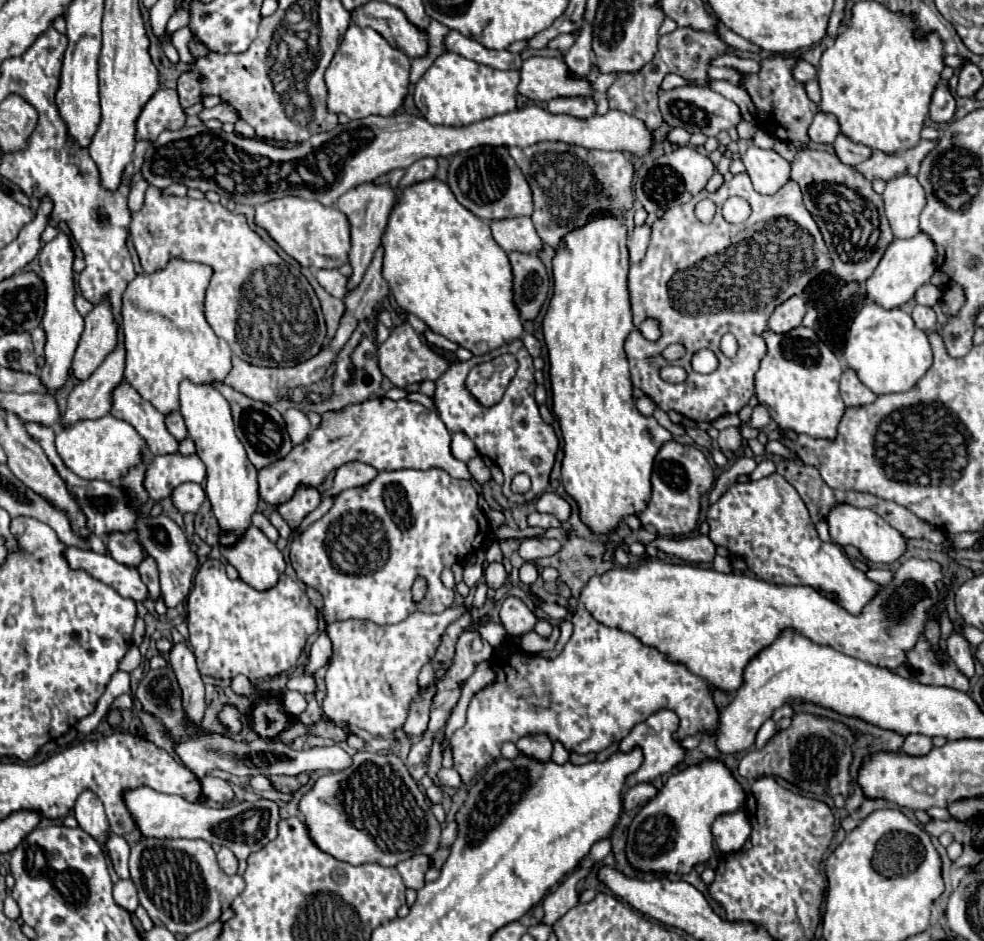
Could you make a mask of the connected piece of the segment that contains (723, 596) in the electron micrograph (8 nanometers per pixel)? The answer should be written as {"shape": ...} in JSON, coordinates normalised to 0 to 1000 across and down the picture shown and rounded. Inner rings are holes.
{"shape":[[[923,594],[909,607],[907,617],[894,624],[894,628],[886,634],[874,654],[864,654],[848,637],[821,622],[785,622],[754,609],[732,609],[705,600],[659,596],[644,607],[630,603],[602,613],[593,624],[589,639],[608,662],[644,675],[650,683],[669,690],[683,705],[693,705],[701,715],[713,719],[726,730],[746,736],[756,728],[758,707],[774,690],[783,688],[799,668],[805,668],[831,685],[841,685],[858,696],[911,713],[923,705],[921,694],[927,692],[929,685],[939,677],[943,660],[957,660],[965,624],[967,615],[959,611],[959,603],[955,598]],[[953,617],[959,620],[959,628],[953,626]]]}

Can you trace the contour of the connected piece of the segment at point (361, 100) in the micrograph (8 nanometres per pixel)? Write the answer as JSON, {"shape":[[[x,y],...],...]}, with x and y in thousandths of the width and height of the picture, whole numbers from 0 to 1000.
{"shape":[[[356,27],[329,80],[333,90],[333,116],[341,122],[350,120],[356,126],[374,122],[400,122],[400,118],[407,116],[415,103],[417,67],[419,65],[413,61],[413,56],[400,52],[380,31]]]}

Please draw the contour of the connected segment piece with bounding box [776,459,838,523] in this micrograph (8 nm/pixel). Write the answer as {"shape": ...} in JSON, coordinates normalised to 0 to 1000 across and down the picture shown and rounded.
{"shape":[[[795,488],[791,492],[791,498],[789,498],[803,515],[809,518],[809,522],[813,524],[813,528],[817,530],[821,543],[823,543],[823,549],[827,556],[833,556],[841,549],[841,545],[852,537],[852,528],[850,528],[850,522],[843,520],[831,498],[823,496],[823,494],[809,494],[807,490],[803,488]]]}

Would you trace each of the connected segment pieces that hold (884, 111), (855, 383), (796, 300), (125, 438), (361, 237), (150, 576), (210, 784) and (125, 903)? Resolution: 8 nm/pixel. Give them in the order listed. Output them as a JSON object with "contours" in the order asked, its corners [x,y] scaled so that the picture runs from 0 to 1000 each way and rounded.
{"contours":[[[[874,1],[866,7],[862,31],[856,33],[850,39],[850,46],[835,56],[829,82],[835,95],[833,118],[846,120],[854,131],[856,143],[868,152],[876,152],[900,165],[927,158],[935,150],[935,139],[939,135],[939,126],[943,124],[945,105],[955,86],[957,73],[957,44],[951,35],[945,35],[943,41],[933,44],[927,39],[927,27],[923,18],[907,14],[890,1]]],[[[860,392],[856,396],[856,403],[854,403],[854,418],[856,418],[856,424],[860,428],[860,433],[878,433],[882,428],[886,428],[890,424],[890,420],[872,405],[870,396],[866,392]]],[[[803,316],[803,320],[797,320],[783,337],[780,345],[787,354],[795,356],[805,350],[809,350],[815,343],[815,337],[819,333],[819,324],[813,316]]],[[[106,441],[102,445],[83,445],[63,454],[57,460],[57,477],[65,494],[79,507],[89,511],[102,509],[114,513],[120,511],[120,503],[124,503],[124,498],[140,494],[140,486],[144,486],[144,477],[148,477],[148,471],[134,452],[114,441]]],[[[380,194],[364,197],[364,201],[356,201],[356,205],[350,205],[343,211],[341,222],[354,231],[356,252],[358,252],[358,262],[354,269],[354,277],[358,282],[358,292],[354,294],[354,303],[352,303],[354,309],[358,309],[366,303],[374,282],[378,279],[380,267],[386,262],[386,252],[392,243],[392,235],[394,235],[398,218],[400,218],[400,203],[394,197],[380,197]]],[[[148,590],[146,592],[146,596],[140,600],[140,607],[142,607],[142,611],[144,611],[144,617],[148,620],[148,624],[150,624],[150,628],[152,628],[152,634],[157,637],[161,637],[161,632],[163,632],[163,622],[161,622],[161,600],[159,600],[159,596],[152,592],[152,590]]],[[[209,824],[205,830],[205,845],[209,845],[213,851],[220,851],[220,853],[232,853],[236,851],[238,842],[236,834],[224,826],[215,826],[215,824]]],[[[130,934],[130,936],[120,936],[116,940],[116,957],[128,966],[130,970],[136,970],[138,964],[140,964],[140,951],[138,951],[138,943],[136,938]]]]}

